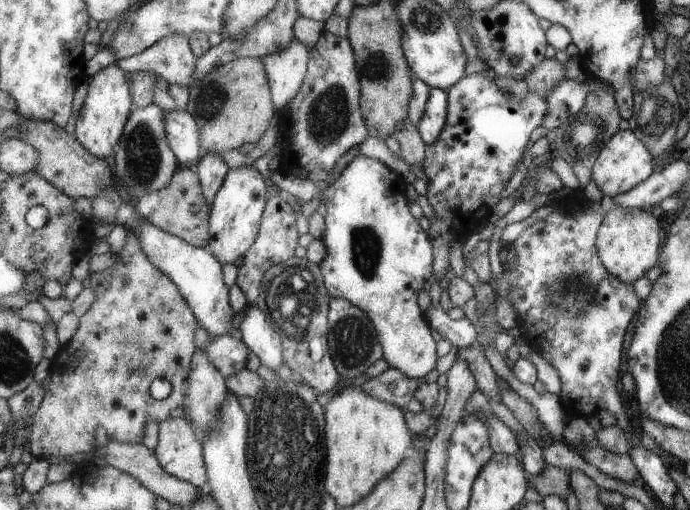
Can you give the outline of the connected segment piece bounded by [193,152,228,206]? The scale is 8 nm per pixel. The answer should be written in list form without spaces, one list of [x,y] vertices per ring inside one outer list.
[[[206,152],[193,169],[196,172],[203,198],[210,206],[228,168],[223,164],[221,155]]]

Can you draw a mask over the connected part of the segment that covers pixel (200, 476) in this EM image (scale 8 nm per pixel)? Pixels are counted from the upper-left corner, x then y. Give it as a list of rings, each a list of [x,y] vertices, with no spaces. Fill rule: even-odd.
[[[169,417],[159,422],[158,440],[153,449],[157,462],[167,474],[200,490],[206,488],[203,447],[185,419]]]

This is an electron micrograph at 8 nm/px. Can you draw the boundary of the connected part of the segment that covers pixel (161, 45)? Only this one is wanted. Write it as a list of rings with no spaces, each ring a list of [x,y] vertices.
[[[179,33],[168,34],[136,55],[115,62],[122,71],[149,71],[159,78],[184,87],[189,86],[195,57],[188,37]]]

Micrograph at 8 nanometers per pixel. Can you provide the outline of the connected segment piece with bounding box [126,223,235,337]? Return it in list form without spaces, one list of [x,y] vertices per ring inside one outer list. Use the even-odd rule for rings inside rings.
[[[149,223],[133,225],[126,229],[136,234],[136,238],[139,239],[140,246],[149,258],[149,262],[176,283],[185,302],[188,303],[192,313],[197,317],[200,326],[215,337],[225,334],[235,311],[229,304],[228,287],[223,284],[221,263],[217,262],[216,257],[209,254],[206,248],[191,246],[179,237],[159,230]]]

